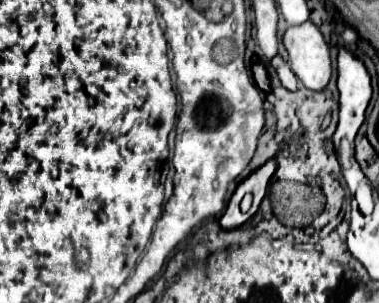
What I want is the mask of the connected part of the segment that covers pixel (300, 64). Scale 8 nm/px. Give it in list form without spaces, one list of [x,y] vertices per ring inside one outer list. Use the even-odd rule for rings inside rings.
[[[311,21],[291,25],[283,33],[283,45],[289,53],[289,65],[297,79],[307,89],[325,89],[331,79],[331,57],[321,31]]]

